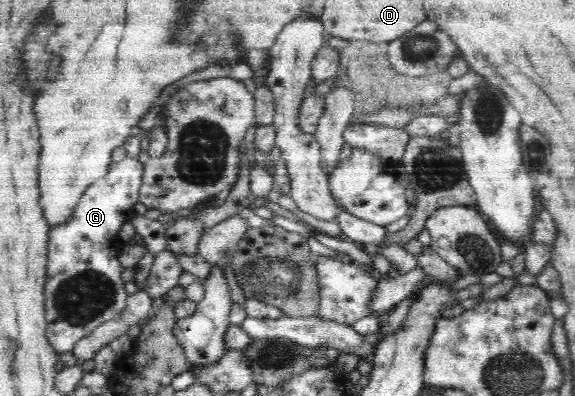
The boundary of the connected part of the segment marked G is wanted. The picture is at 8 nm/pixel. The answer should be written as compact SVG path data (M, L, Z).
M124 159L117 163L111 163L110 168L106 177L97 180L93 185L90 185L84 191L82 197L76 204L76 207L72 209L72 215L64 221L64 223L58 223L51 227L51 231L48 237L47 243L47 263L46 263L46 277L44 284L44 317L45 317L45 336L47 337L48 343L52 346L53 351L57 354L67 354L74 347L75 343L84 337L88 337L90 333L93 333L95 329L102 328L102 325L110 323L110 321L116 321L116 319L122 319L122 315L126 313L126 307L128 307L128 294L125 291L125 282L122 281L120 275L122 275L123 267L120 267L118 262L118 254L124 243L118 238L118 231L121 226L130 220L134 215L133 206L139 203L139 193L143 183L143 171L144 171L144 159Z

